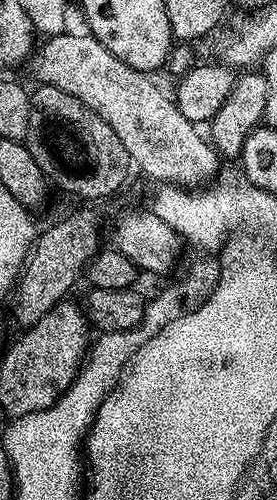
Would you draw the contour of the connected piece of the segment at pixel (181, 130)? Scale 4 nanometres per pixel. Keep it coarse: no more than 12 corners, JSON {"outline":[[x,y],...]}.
{"outline":[[88,32],[27,62],[119,135],[154,182],[201,187],[219,154],[148,73]]}

